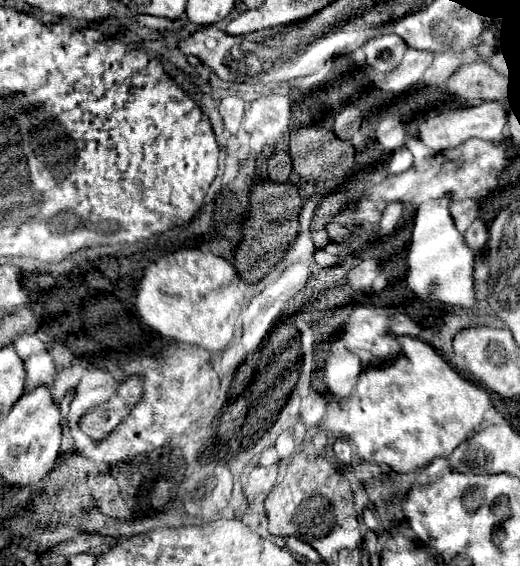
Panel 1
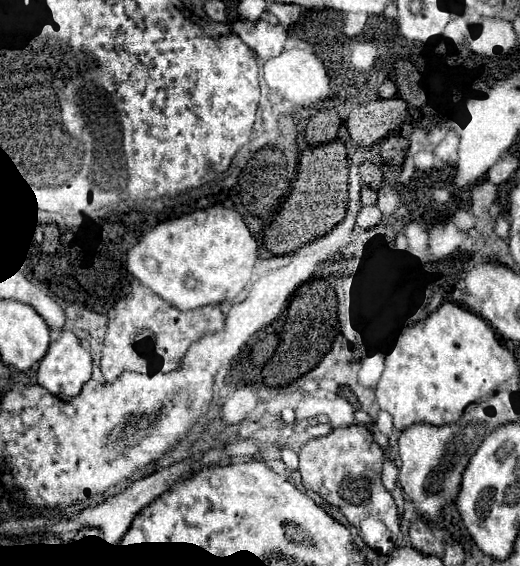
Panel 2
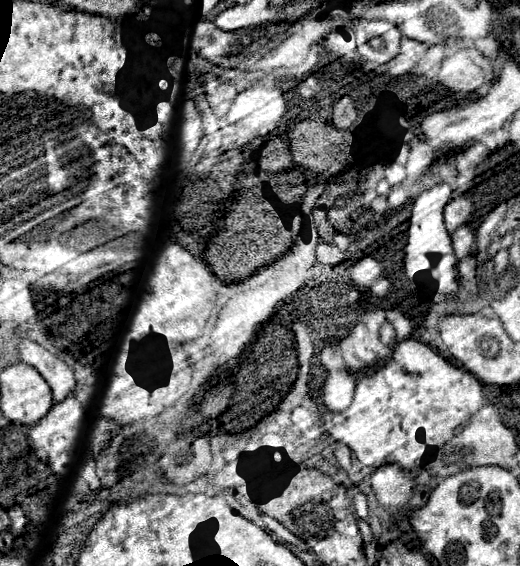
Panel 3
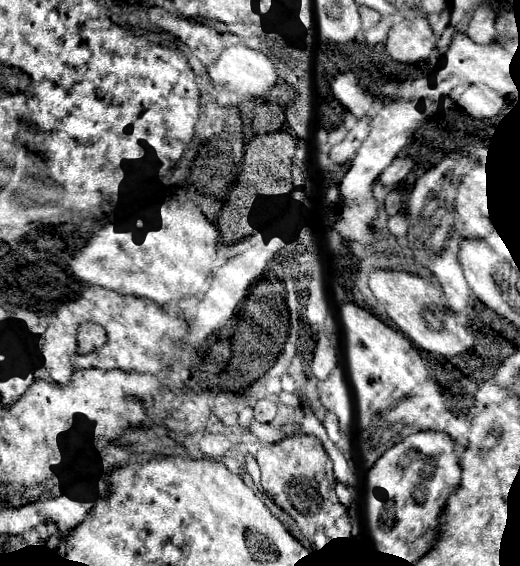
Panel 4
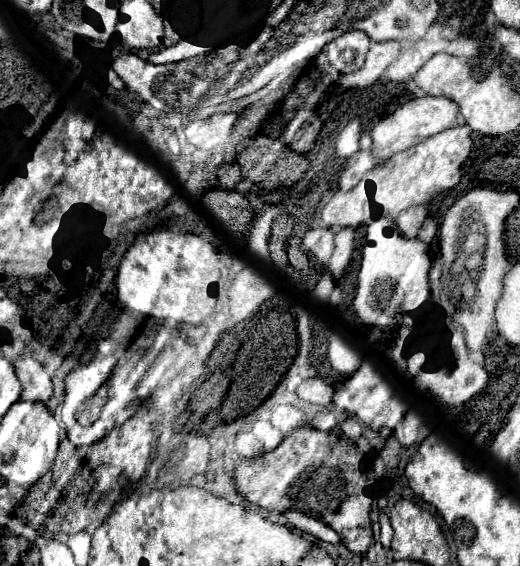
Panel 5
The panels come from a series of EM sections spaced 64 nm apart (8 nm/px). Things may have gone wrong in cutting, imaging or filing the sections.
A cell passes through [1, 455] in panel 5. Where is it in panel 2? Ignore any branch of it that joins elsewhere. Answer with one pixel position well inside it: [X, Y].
[68, 366]

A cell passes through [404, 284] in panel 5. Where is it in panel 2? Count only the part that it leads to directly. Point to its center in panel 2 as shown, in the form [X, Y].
[489, 125]

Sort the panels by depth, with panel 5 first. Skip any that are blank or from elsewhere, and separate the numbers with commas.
5, 1, 3, 4, 2

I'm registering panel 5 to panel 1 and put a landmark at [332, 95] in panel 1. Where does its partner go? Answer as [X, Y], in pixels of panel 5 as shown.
[285, 108]

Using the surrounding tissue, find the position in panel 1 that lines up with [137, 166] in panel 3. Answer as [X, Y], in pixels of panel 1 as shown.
[109, 158]

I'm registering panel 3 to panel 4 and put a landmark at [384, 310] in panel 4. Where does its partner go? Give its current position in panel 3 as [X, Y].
[445, 344]

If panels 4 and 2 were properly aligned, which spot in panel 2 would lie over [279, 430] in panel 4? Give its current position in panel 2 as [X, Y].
[324, 426]

